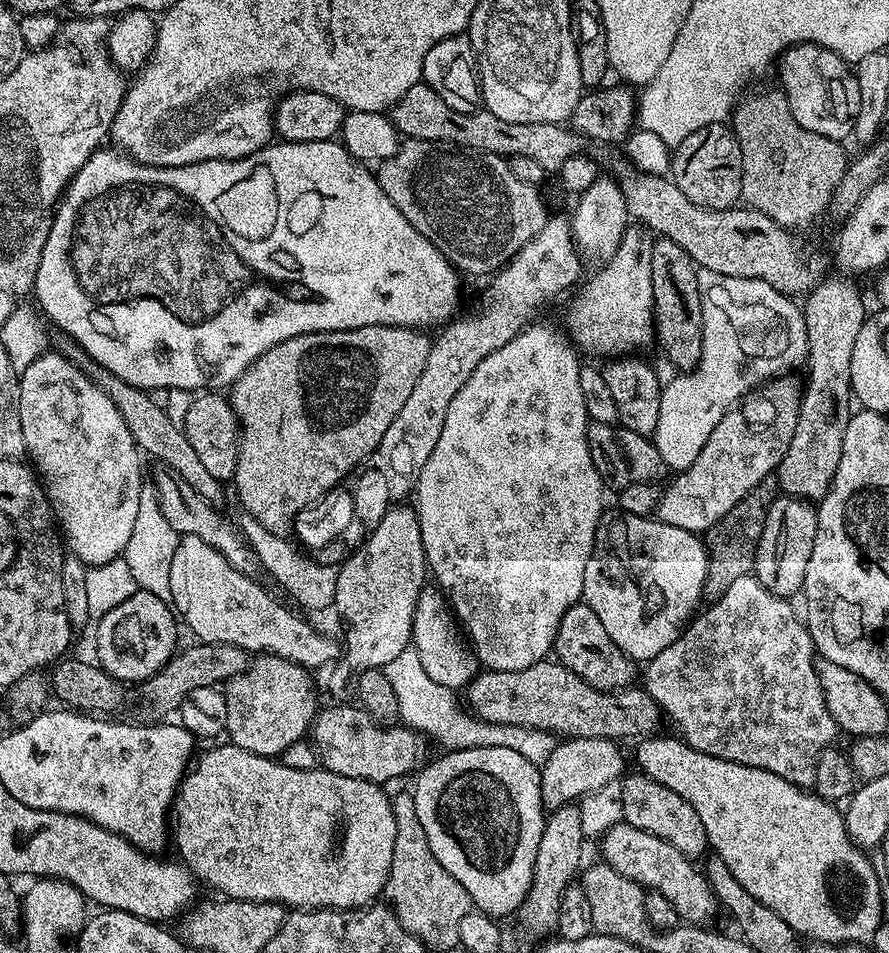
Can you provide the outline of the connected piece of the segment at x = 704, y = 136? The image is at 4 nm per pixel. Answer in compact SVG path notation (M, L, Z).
M727 123L702 126L702 130L694 130L686 142L675 145L670 156L670 179L694 202L703 208L722 210L735 208L741 203L740 191L742 190L742 150L738 146L738 138Z

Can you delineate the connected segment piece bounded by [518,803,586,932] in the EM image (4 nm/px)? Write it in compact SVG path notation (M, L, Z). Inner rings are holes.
M575 803L564 804L561 808L551 809L547 813L542 842L538 844L538 858L534 862L534 878L528 891L528 899L518 913L518 919L530 931L552 932L557 927L564 891L573 883L574 877L582 868L580 859L584 856L584 843L586 837L582 830L582 814Z

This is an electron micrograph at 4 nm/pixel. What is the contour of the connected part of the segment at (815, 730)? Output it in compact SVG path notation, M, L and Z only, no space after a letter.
M755 575L736 579L731 584L730 590L726 590L726 594L719 596L715 602L709 603L707 605L709 608L706 609L707 607L705 607L685 627L673 644L666 646L666 650L662 650L662 654L658 654L653 660L647 661L645 668L648 669L645 672L643 669L642 672L642 687L645 692L650 694L650 698L654 698L654 702L658 702L658 706L665 717L669 721L673 720L680 727L681 733L679 732L679 735L684 743L689 744L694 750L698 750L702 754L710 754L714 758L770 770L770 774L778 774L778 778L786 778L786 782L796 784L800 788L811 789L816 782L818 758L826 749L837 743L835 740L836 734L838 735L838 727L826 706L822 682L816 673L818 653L812 646L808 625L798 615L797 609L795 612L788 604L791 603L785 597L770 594L770 590L766 590L766 586L762 586L762 582L758 582Z

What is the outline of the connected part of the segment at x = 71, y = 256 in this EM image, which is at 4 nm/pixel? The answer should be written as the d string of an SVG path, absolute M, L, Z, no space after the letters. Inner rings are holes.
M333 138L331 140L319 140L318 142L272 142L269 143L267 148L260 148L254 154L242 157L241 160L203 160L197 164L166 166L165 168L139 164L137 160L133 160L131 156L119 150L104 151L97 150L92 153L92 157L80 167L76 177L68 183L63 196L60 197L60 202L57 204L52 218L52 225L48 231L46 246L42 250L42 258L38 262L34 297L36 296L37 302L40 303L41 309L39 308L39 311L41 313L44 311L64 331L61 333L67 339L75 340L95 364L101 364L106 370L110 370L110 374L122 378L122 382L126 382L130 386L145 390L178 388L195 394L201 390L224 390L235 384L236 379L246 371L249 364L253 364L263 352L278 346L284 340L301 336L307 332L341 332L351 328L378 326L379 324L389 324L399 328L432 330L435 324L444 326L457 315L458 309L456 307L460 304L459 278L461 279L457 268L440 253L438 246L434 246L434 242L430 242L422 234L418 234L418 230L414 230L414 226L410 226L410 222L406 222L406 214L402 214L402 210L398 210L398 206L394 206L394 202L390 202L390 198L386 198L386 190L382 190L382 186L377 182L376 172L373 169L368 169L371 167L367 163L356 160L347 152L339 139Z

